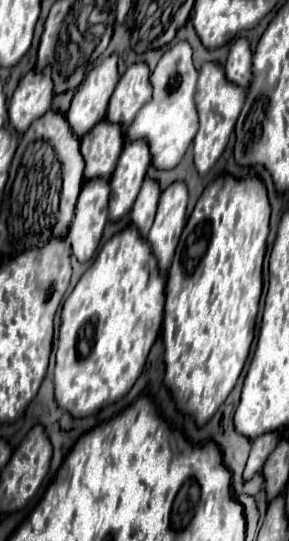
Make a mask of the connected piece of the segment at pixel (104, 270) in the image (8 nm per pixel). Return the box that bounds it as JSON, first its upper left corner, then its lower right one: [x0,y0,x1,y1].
[54,227,166,419]

